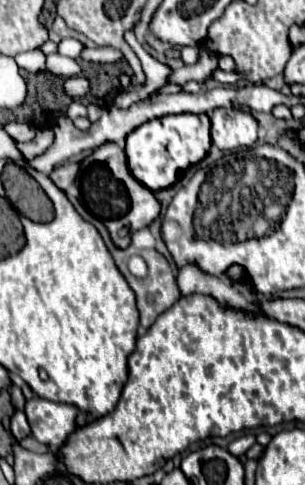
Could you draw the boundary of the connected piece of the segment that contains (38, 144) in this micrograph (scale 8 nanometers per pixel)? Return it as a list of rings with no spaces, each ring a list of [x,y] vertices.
[[[41,128],[41,130],[37,130],[37,136],[31,142],[17,144],[17,148],[23,152],[25,158],[31,158],[31,154],[43,154],[43,150],[47,150],[47,146],[51,146],[53,136],[55,134],[51,128]]]

